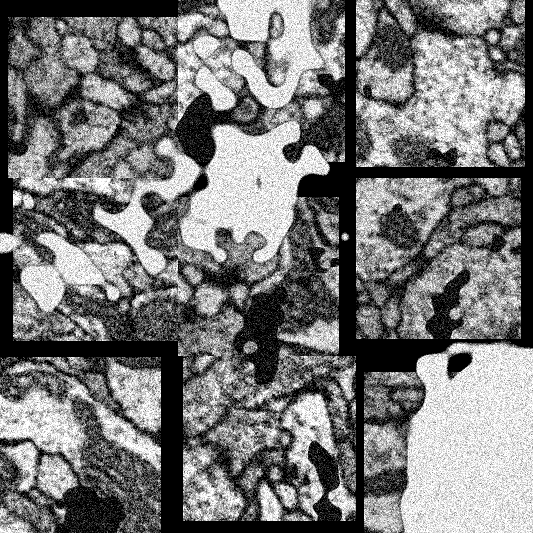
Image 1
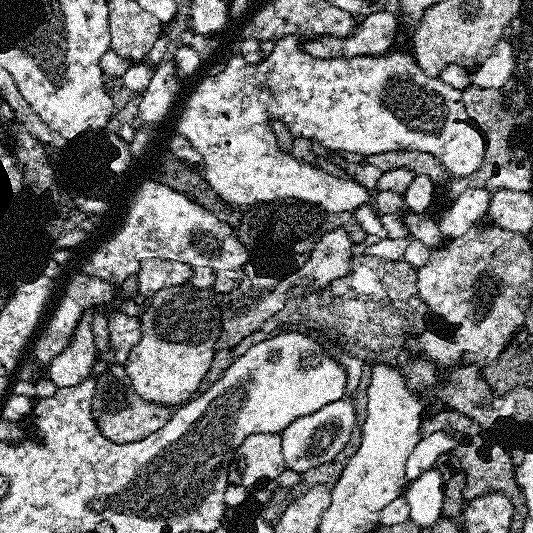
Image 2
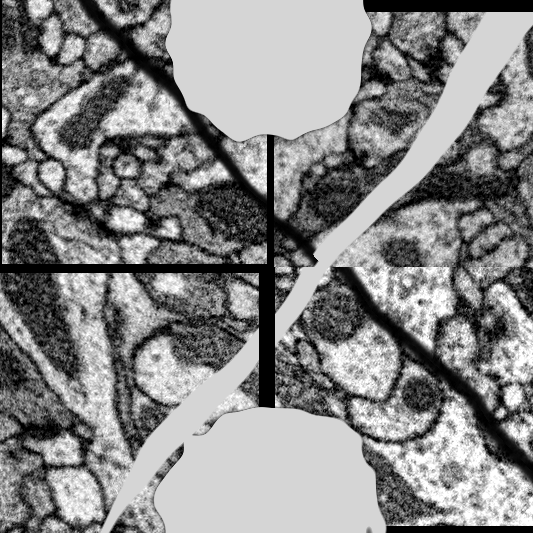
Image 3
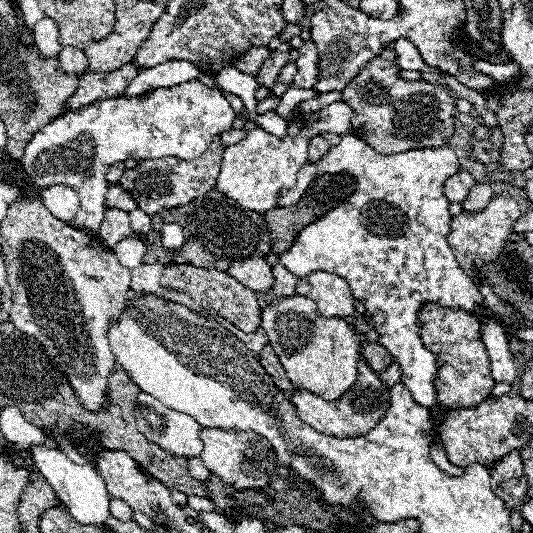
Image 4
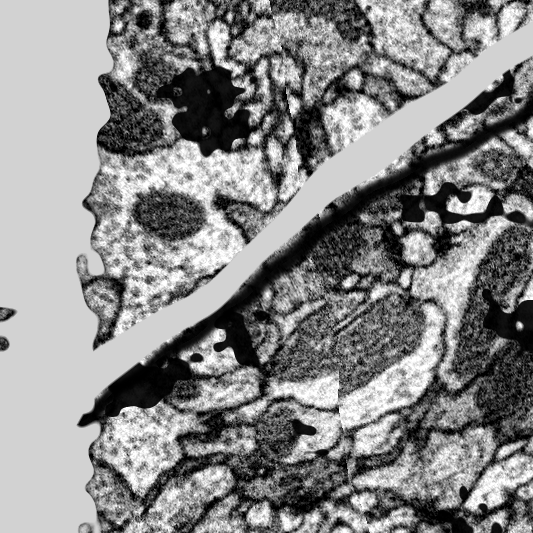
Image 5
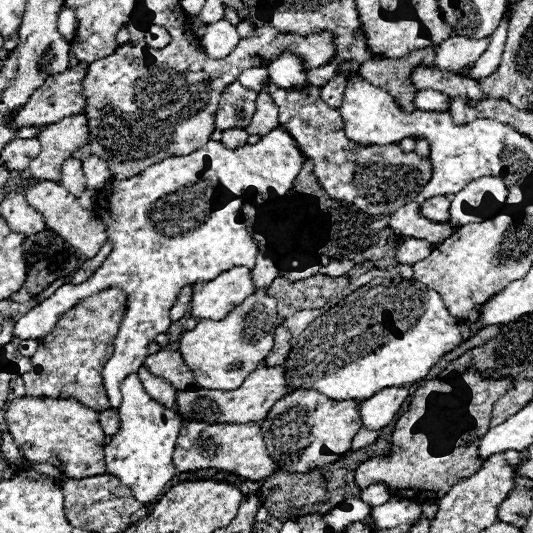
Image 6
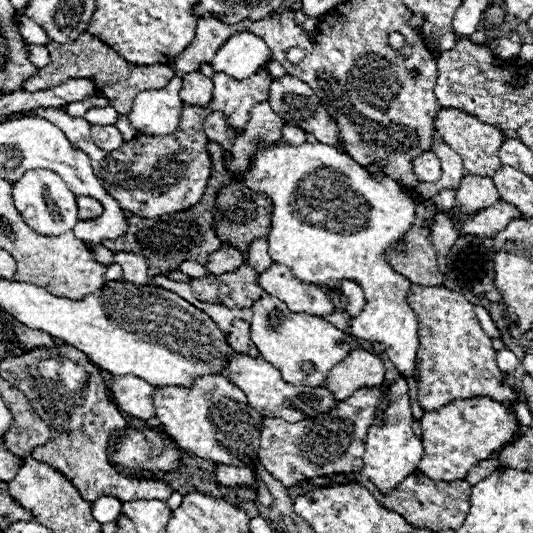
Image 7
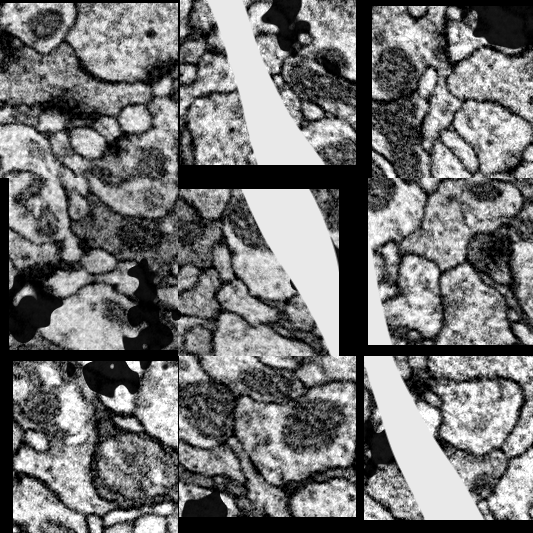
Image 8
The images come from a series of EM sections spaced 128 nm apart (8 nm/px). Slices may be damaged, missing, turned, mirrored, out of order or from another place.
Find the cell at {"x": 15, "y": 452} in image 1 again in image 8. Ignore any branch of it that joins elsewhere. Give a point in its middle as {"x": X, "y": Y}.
{"x": 119, "y": 396}

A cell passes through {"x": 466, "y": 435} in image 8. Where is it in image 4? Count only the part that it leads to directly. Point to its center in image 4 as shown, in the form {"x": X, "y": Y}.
{"x": 483, "y": 435}

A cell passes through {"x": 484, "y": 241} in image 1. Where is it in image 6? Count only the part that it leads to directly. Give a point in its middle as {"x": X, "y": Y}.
{"x": 61, "y": 211}

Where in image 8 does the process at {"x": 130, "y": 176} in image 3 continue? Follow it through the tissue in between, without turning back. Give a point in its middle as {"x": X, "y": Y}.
{"x": 79, "y": 208}

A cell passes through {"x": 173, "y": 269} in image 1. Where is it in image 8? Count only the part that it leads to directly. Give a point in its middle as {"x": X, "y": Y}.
{"x": 234, "y": 297}

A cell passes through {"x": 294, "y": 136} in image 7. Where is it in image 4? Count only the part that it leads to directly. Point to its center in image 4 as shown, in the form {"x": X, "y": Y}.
{"x": 318, "y": 148}

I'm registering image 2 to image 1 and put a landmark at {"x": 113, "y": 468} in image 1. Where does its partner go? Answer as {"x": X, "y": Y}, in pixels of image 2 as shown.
{"x": 196, "y": 455}

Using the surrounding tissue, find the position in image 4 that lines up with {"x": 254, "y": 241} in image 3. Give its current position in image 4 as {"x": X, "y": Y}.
{"x": 248, "y": 257}

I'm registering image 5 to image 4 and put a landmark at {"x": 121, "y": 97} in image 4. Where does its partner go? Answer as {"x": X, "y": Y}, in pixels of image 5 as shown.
{"x": 433, "y": 137}

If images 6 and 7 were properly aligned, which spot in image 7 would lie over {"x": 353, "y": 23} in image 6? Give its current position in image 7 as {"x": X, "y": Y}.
{"x": 179, "y": 23}

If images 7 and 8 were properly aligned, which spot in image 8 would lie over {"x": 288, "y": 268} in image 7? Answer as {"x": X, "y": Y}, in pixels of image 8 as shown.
{"x": 255, "y": 286}

